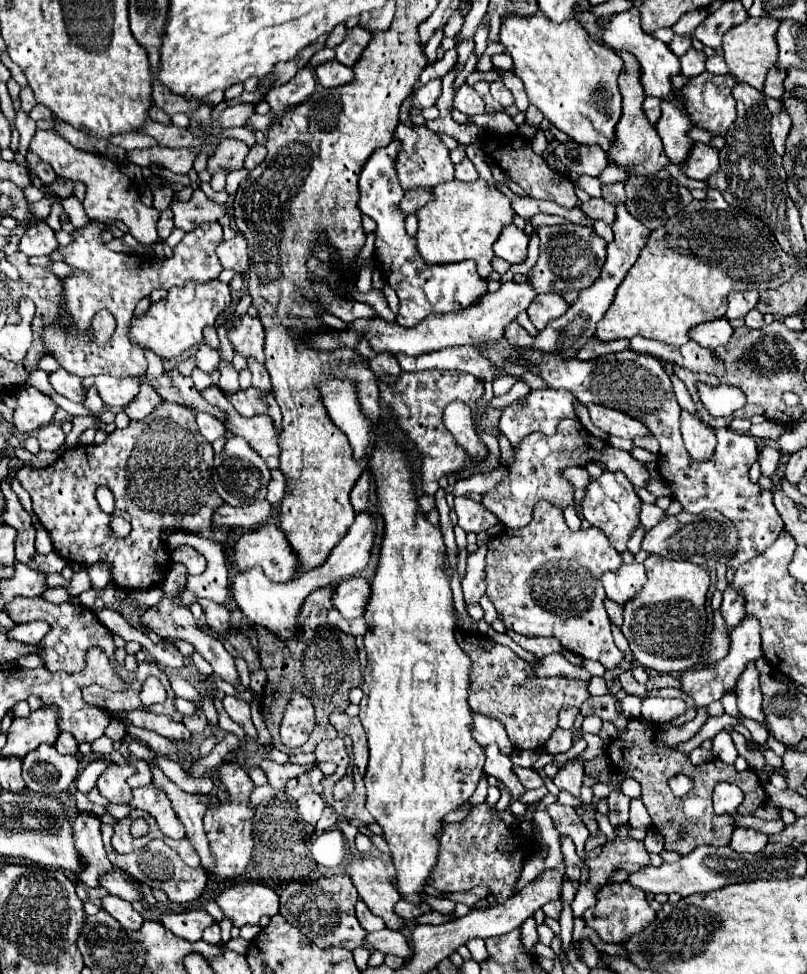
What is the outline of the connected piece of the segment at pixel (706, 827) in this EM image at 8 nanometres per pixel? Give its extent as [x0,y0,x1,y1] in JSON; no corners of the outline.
[606,718,766,854]

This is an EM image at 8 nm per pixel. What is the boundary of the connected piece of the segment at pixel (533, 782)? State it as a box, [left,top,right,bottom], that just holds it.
[514,766,544,790]

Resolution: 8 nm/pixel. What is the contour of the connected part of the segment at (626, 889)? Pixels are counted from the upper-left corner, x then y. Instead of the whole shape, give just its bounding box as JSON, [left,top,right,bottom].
[582,882,656,944]

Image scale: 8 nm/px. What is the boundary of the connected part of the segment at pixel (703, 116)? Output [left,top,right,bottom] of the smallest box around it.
[684,72,736,136]

